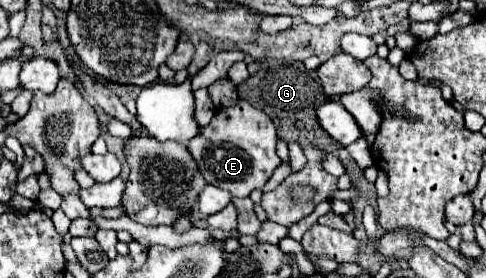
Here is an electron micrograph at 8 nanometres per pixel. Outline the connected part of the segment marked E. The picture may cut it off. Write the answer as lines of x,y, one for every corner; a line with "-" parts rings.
238,98
228,110
216,110
212,122
200,128
200,134
188,142
188,152
208,184
228,190
232,196
246,198
252,190
262,188
274,168
280,166
282,160
276,154
276,140
272,118
248,100

